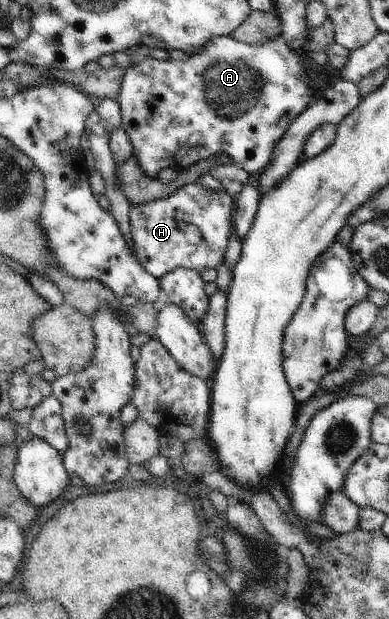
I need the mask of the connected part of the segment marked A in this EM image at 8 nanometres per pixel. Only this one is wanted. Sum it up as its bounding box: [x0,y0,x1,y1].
[117,34,315,179]

